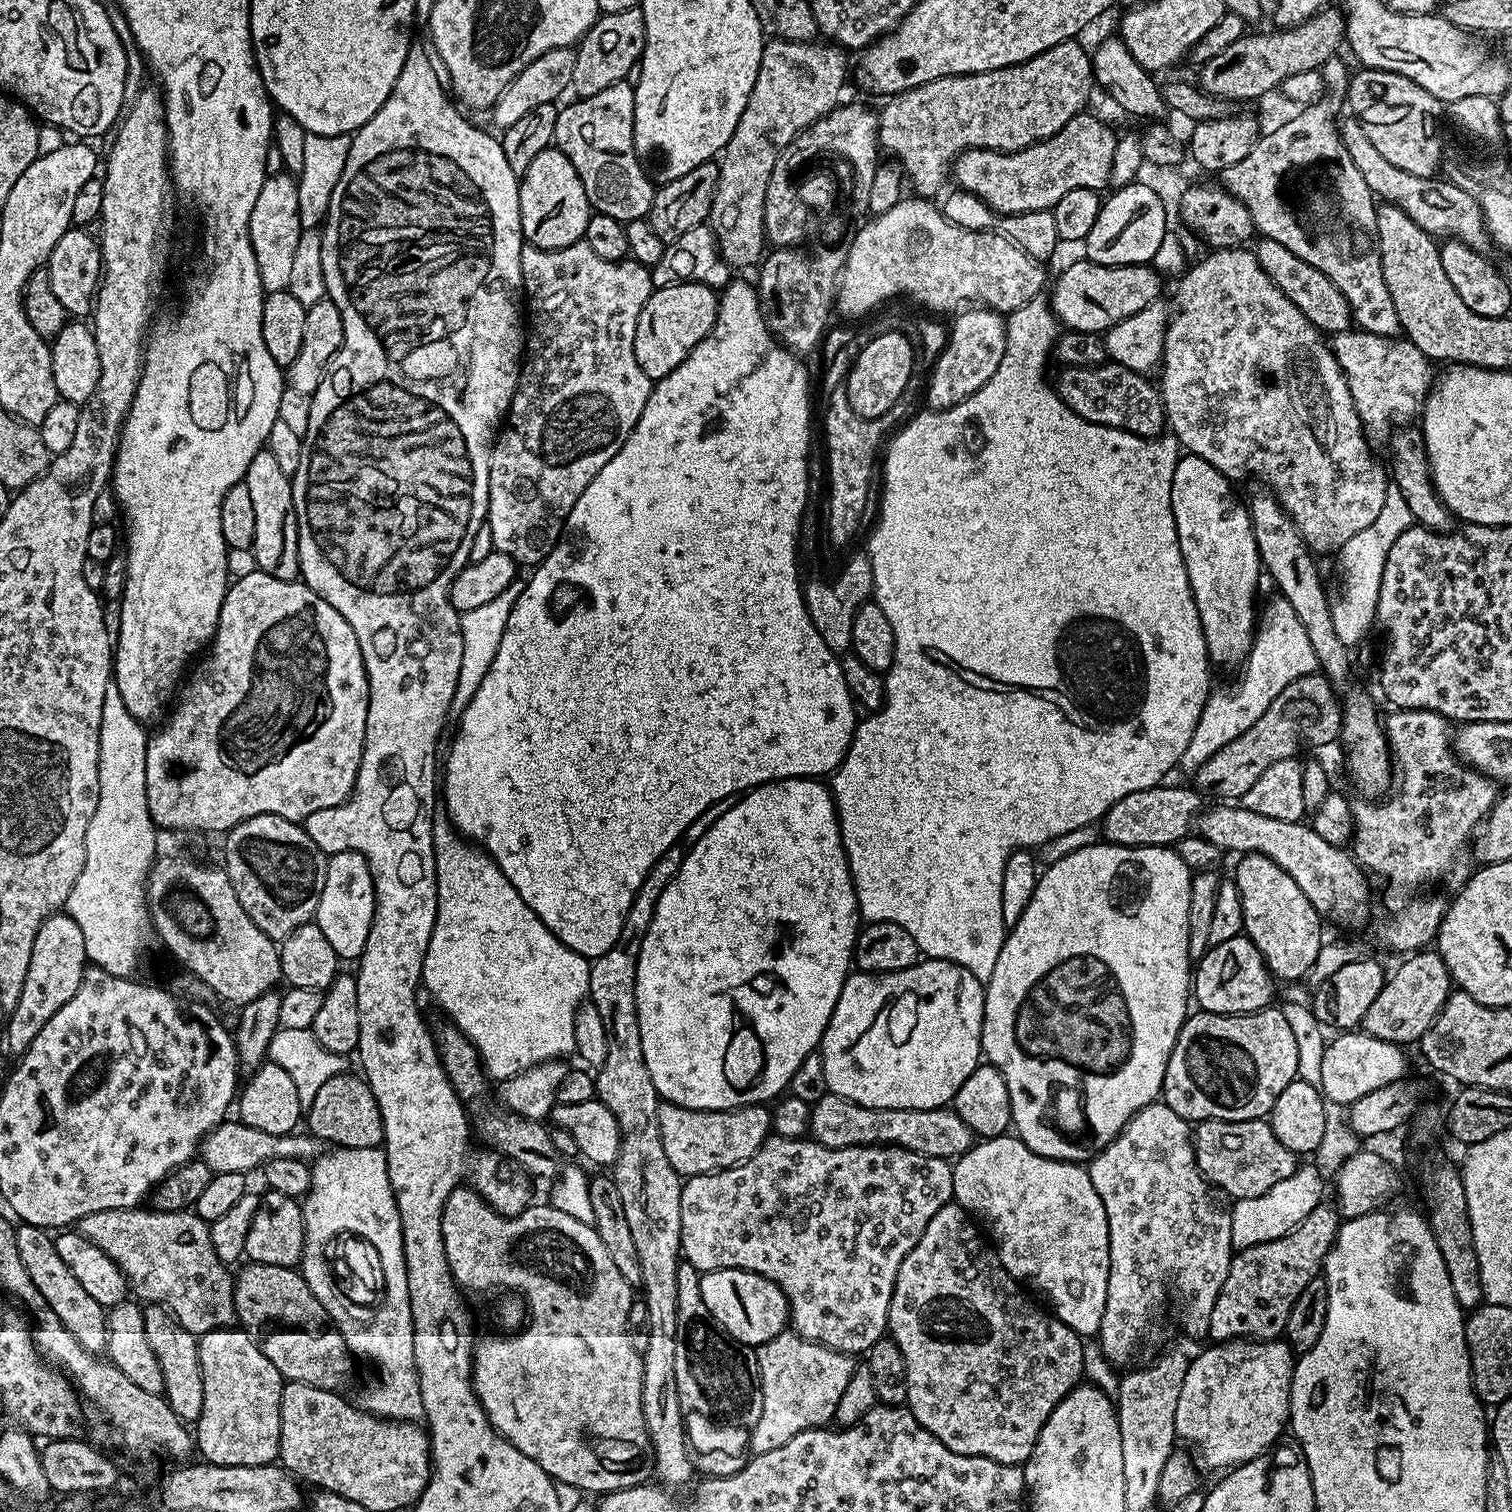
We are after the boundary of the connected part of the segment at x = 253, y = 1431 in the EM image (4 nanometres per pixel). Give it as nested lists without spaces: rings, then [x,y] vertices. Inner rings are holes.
[[[235,1327],[207,1332],[198,1340],[202,1366],[202,1414],[194,1422],[194,1444],[203,1459],[218,1466],[262,1466],[280,1455],[280,1403],[285,1379],[258,1350],[248,1333]]]

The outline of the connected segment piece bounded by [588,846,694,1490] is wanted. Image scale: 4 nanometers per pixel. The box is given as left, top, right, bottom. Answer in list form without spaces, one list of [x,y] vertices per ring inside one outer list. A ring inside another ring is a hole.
[[[677,846],[666,850],[658,862],[646,874],[634,902],[630,902],[630,910],[626,914],[626,922],[622,926],[620,940],[606,954],[595,957],[591,961],[590,986],[588,995],[590,1002],[601,1015],[606,1030],[608,1047],[606,1060],[595,1073],[596,1096],[607,1106],[610,1114],[618,1122],[620,1131],[620,1149],[616,1163],[611,1165],[612,1181],[618,1186],[618,1194],[622,1197],[622,1207],[626,1213],[626,1222],[630,1225],[630,1234],[634,1238],[634,1247],[638,1250],[638,1266],[642,1266],[642,1299],[646,1302],[646,1318],[648,1341],[642,1344],[642,1414],[646,1422],[648,1437],[652,1443],[652,1462],[654,1476],[661,1485],[675,1490],[683,1484],[691,1485],[694,1460],[690,1455],[690,1441],[684,1430],[682,1406],[678,1402],[678,1377],[675,1373],[676,1351],[678,1350],[678,1270],[682,1263],[680,1250],[680,1235],[682,1234],[682,1190],[681,1176],[670,1166],[670,1158],[666,1158],[666,1150],[662,1150],[662,1134],[658,1126],[658,1110],[661,1099],[654,1090],[654,1081],[650,1078],[650,1070],[646,1070],[646,1058],[642,1058],[642,1034],[638,1034],[638,1010],[636,1009],[636,963],[640,953],[640,940],[646,938],[646,930],[654,918],[654,910],[658,906],[658,898],[662,898],[662,890],[670,886],[670,882],[678,874],[684,861],[685,849]]]

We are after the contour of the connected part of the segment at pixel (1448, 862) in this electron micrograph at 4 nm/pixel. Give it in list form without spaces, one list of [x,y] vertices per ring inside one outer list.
[[[1401,708],[1389,713],[1383,726],[1392,753],[1394,791],[1379,802],[1352,804],[1354,835],[1350,852],[1361,868],[1373,877],[1384,879],[1384,908],[1388,917],[1377,926],[1377,938],[1396,952],[1412,954],[1427,949],[1435,941],[1442,918],[1448,913],[1450,894],[1463,890],[1464,883],[1471,878],[1474,856],[1470,845],[1497,802],[1498,784],[1456,755],[1454,736],[1444,717],[1417,708]]]

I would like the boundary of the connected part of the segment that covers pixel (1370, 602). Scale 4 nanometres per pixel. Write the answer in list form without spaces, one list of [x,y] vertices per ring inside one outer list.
[[[1390,486],[1386,490],[1386,506],[1366,530],[1354,534],[1350,542],[1340,547],[1338,559],[1340,568],[1344,571],[1344,590],[1340,597],[1332,600],[1332,617],[1334,618],[1334,631],[1338,639],[1348,649],[1355,649],[1355,644],[1360,644],[1368,636],[1368,631],[1373,631],[1378,610],[1378,598],[1382,590],[1382,570],[1386,570],[1386,558],[1390,546],[1398,542],[1398,538],[1413,527],[1414,521],[1410,514],[1410,506],[1406,506],[1406,498],[1402,498],[1402,490]]]

